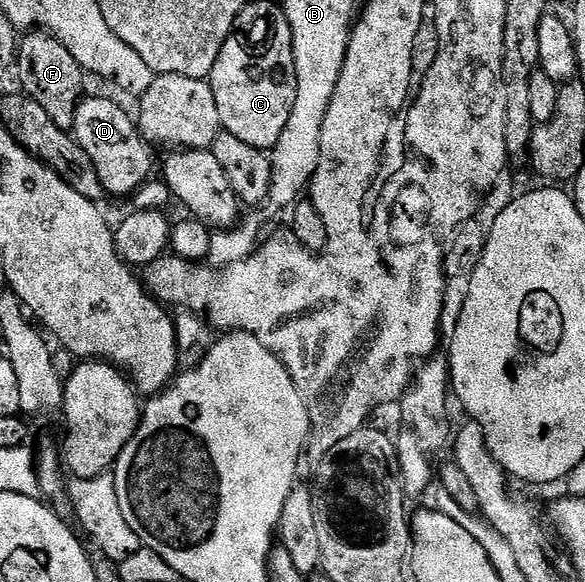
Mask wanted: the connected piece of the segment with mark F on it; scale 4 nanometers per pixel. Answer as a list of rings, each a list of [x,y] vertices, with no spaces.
[[[35,29],[22,36],[17,47],[17,71],[19,67],[19,83],[22,94],[29,96],[49,118],[53,125],[57,125],[62,131],[70,132],[75,125],[77,109],[84,98],[83,78],[85,72],[83,66],[61,45],[61,41],[54,35],[42,30]]]

